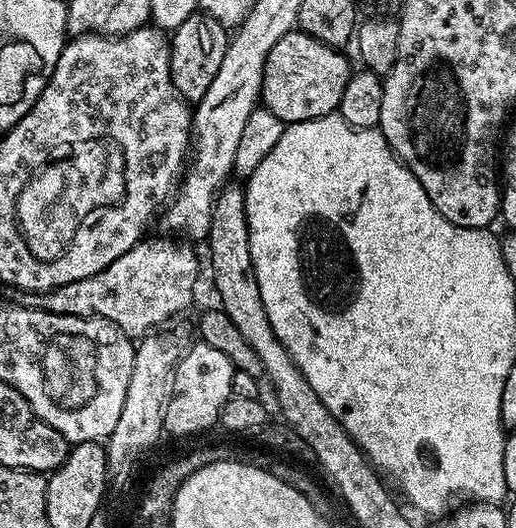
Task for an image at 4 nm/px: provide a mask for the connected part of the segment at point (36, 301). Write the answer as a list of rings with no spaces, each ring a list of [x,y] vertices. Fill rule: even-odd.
[[[146,237],[127,252],[123,252],[123,256],[119,256],[119,260],[107,264],[107,268],[103,272],[89,276],[87,280],[63,284],[54,290],[22,293],[19,298],[20,305],[46,310],[52,314],[66,314],[80,318],[106,318],[116,324],[130,338],[140,340],[146,334],[164,327],[161,325],[168,318],[183,313],[193,302],[193,289],[197,286],[197,254],[189,247],[192,245],[188,241],[169,238]]]

